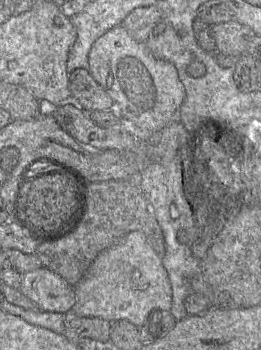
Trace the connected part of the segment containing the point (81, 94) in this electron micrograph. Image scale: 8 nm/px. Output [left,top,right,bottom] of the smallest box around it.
[69,68,114,111]

